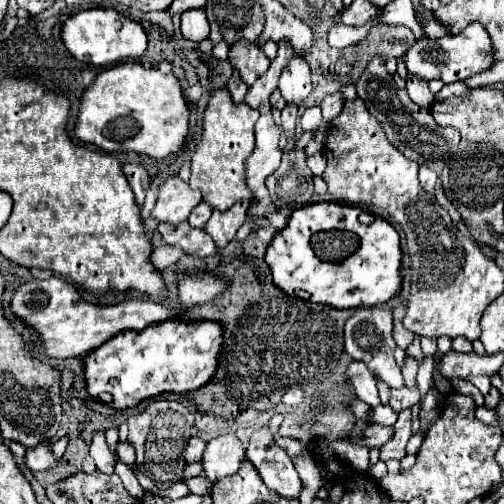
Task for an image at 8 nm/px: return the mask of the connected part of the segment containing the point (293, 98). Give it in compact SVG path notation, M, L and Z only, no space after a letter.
M293 58L279 78L279 92L287 104L299 106L311 92L311 72L303 58Z

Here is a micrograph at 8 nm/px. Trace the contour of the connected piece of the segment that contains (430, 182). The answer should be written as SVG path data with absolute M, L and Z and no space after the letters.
M425 166L419 168L419 182L425 192L429 192L429 194L435 192L435 180L437 180L437 174L433 174L433 170L429 170Z

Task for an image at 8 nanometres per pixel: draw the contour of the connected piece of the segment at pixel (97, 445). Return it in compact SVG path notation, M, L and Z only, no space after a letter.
M103 430L95 432L89 454L91 454L91 456L93 456L93 460L95 460L97 470L101 470L101 472L105 472L105 474L113 474L115 456L113 456L113 452L111 452L111 450L109 450L109 446L107 446L105 432L103 432Z

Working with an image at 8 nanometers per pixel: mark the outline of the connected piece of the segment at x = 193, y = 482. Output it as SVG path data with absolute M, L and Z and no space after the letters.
M203 476L185 478L183 482L189 486L189 492L191 492L191 494L209 494L209 492L211 492L211 490L209 490L211 484L209 484L209 480L203 478Z

